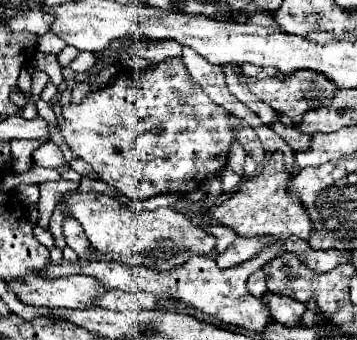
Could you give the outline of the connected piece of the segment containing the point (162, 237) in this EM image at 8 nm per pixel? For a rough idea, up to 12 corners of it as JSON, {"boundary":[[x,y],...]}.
{"boundary":[[64,194],[66,216],[116,262],[174,270],[216,238],[172,208]]}

